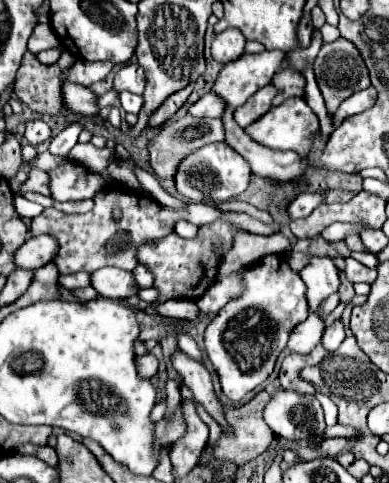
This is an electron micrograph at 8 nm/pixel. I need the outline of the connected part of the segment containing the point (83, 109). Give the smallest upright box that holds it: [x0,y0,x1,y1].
[64,84,98,116]

